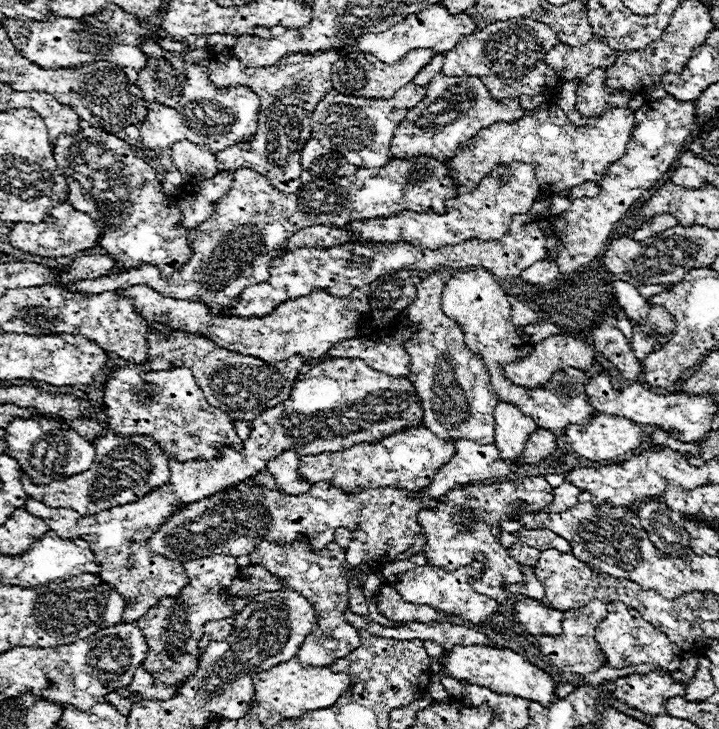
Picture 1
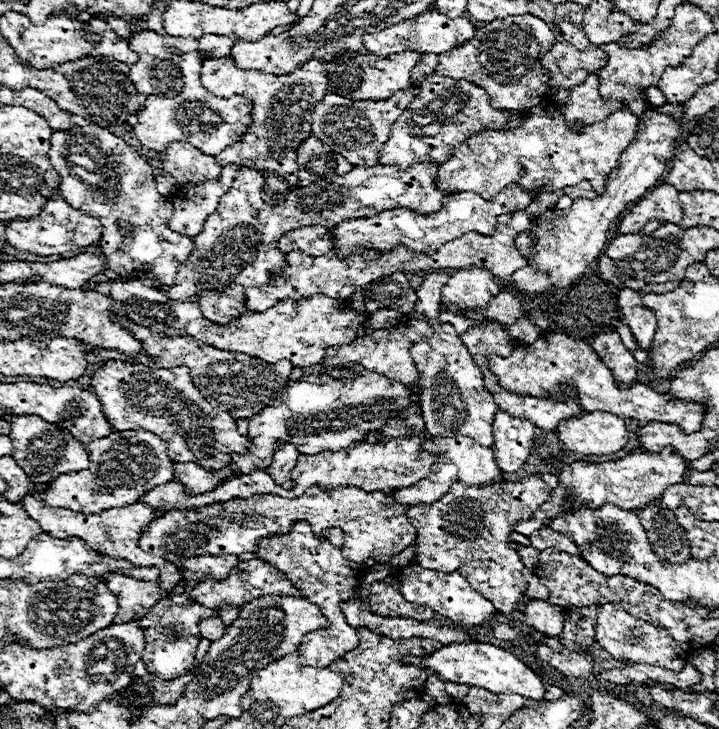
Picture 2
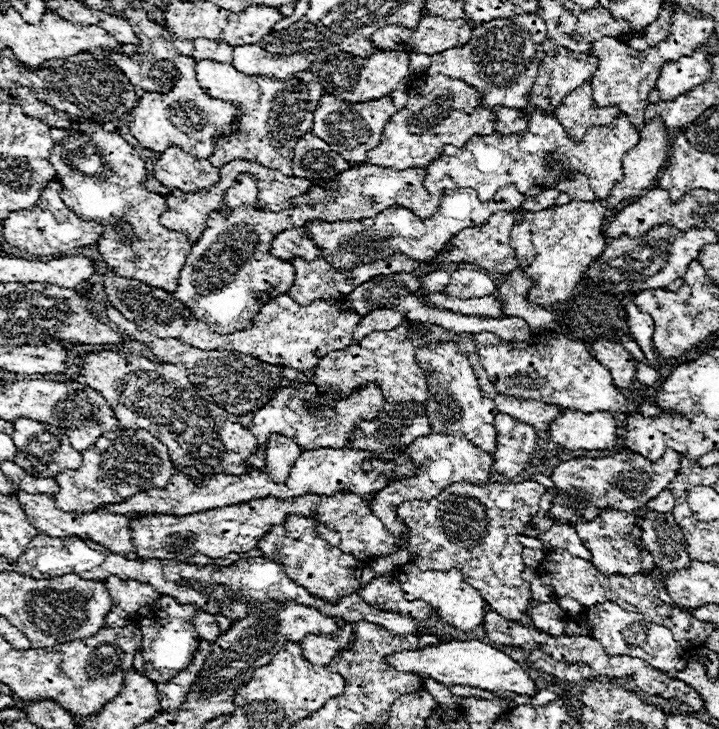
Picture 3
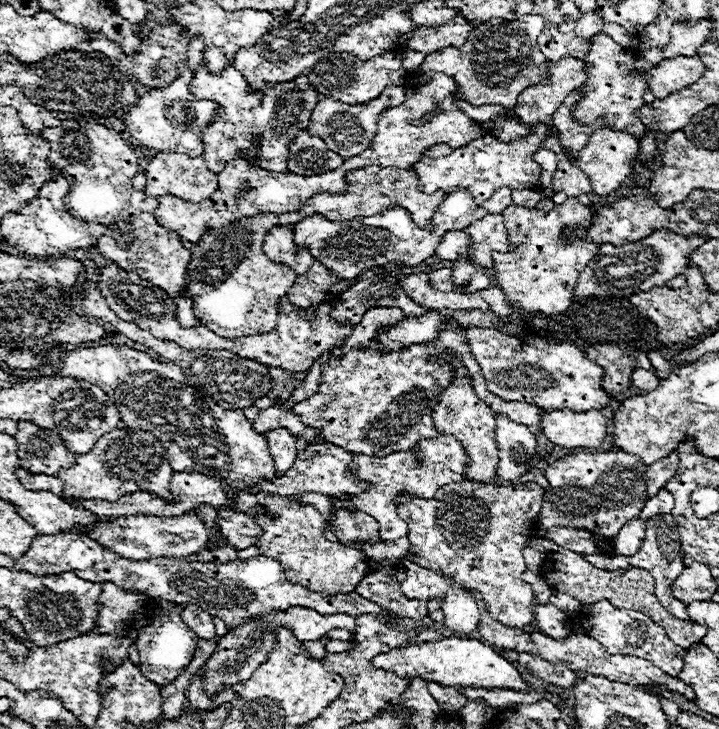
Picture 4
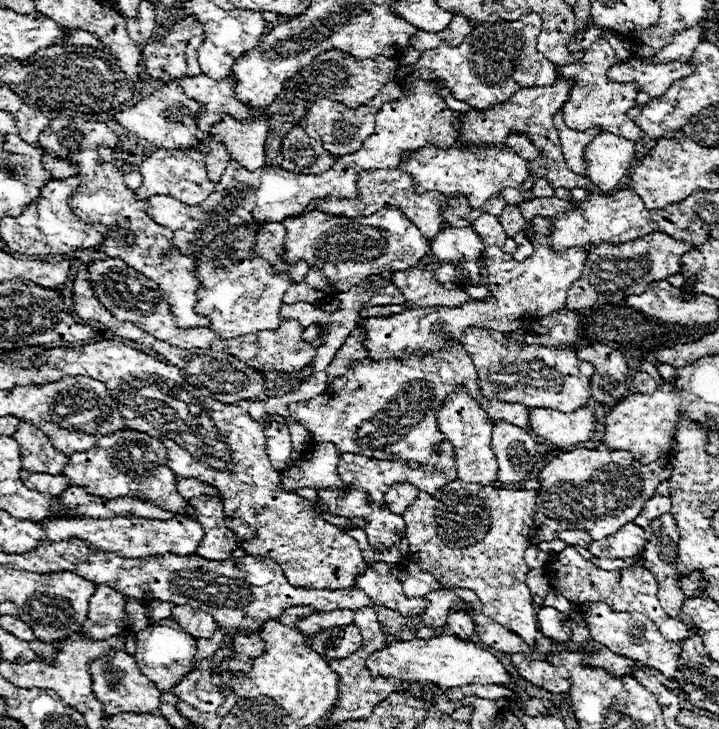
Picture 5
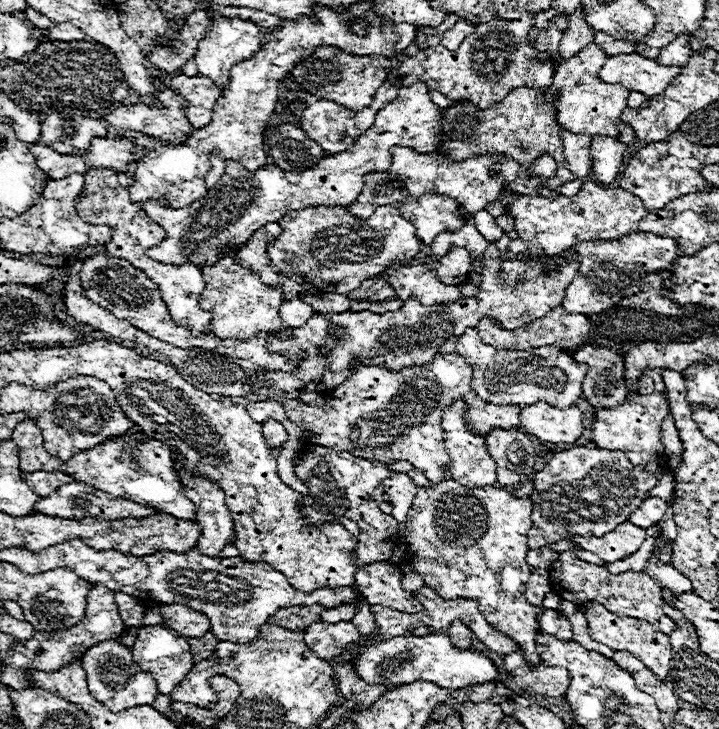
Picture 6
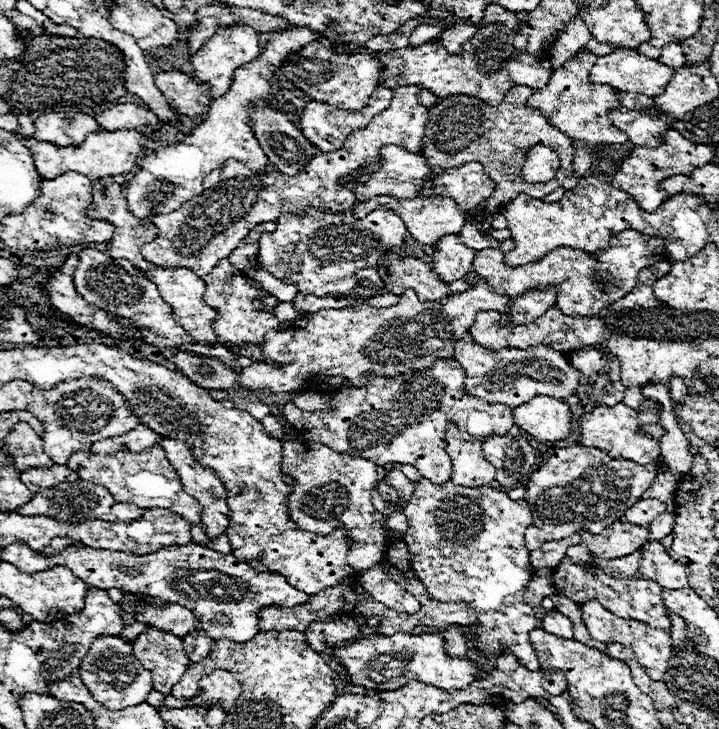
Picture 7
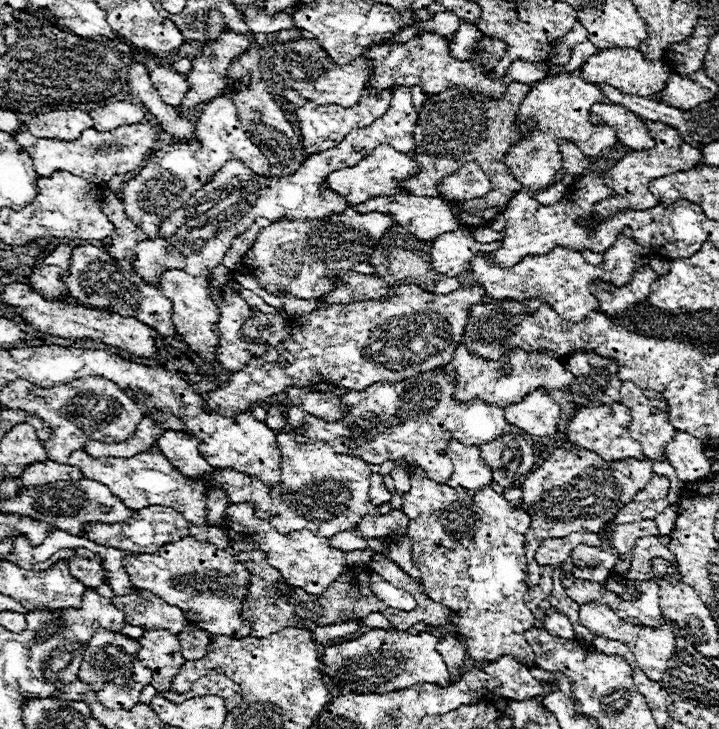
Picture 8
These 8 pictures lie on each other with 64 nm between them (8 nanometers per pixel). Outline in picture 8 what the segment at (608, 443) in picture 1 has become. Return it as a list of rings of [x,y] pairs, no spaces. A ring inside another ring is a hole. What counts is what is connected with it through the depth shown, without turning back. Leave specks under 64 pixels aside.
[[[532,392],[522,402],[506,408],[506,420],[532,436],[556,436],[562,408],[544,392]]]

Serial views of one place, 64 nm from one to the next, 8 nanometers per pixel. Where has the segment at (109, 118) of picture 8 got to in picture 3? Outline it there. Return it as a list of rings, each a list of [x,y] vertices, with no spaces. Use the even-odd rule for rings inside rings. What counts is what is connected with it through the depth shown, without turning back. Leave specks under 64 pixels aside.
[[[178,56],[176,68],[180,72],[180,80],[168,94],[146,92],[138,106],[132,110],[130,134],[144,146],[154,152],[164,152],[166,148],[178,144],[182,150],[198,156],[210,158],[214,152],[214,142],[218,136],[230,136],[238,132],[240,112],[236,104],[210,98],[204,94],[196,80],[196,60],[192,56]]]

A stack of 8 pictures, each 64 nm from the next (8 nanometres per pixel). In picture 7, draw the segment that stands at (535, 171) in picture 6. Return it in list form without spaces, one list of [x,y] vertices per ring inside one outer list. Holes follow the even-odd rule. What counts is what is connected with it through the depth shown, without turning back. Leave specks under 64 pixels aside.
[[[534,146],[528,154],[528,160],[522,168],[522,178],[526,182],[548,182],[554,178],[554,172],[560,168],[558,154],[548,146]]]

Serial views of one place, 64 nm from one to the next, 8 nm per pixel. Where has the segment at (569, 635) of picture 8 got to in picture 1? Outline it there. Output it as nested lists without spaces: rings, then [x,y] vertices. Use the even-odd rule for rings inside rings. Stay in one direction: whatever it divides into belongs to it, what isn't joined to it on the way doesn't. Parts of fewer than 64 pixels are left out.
[[[532,598],[514,602],[514,622],[530,636],[556,636],[562,632],[562,612],[546,608]]]

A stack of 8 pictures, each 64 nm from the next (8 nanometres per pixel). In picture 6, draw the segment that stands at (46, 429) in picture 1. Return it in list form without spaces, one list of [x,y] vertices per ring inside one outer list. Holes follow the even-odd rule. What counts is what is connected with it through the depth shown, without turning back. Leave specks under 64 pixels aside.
[[[24,420],[12,434],[12,440],[20,446],[20,470],[34,472],[34,470],[60,470],[64,464],[60,458],[54,458],[44,448],[44,438],[40,428],[32,420]]]

